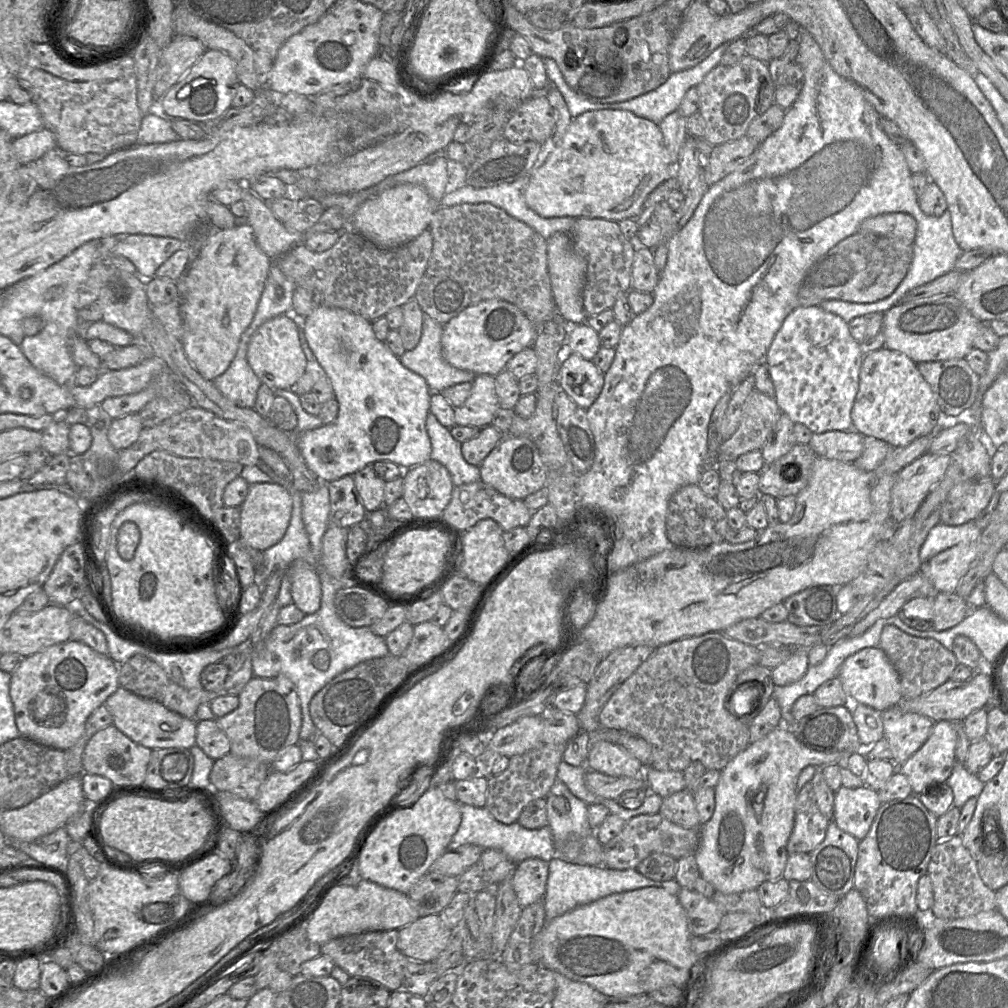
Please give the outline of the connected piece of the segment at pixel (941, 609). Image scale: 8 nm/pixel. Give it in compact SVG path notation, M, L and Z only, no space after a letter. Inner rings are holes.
M937 593L933 598L932 630L944 631L958 625L969 614L968 602L957 593Z

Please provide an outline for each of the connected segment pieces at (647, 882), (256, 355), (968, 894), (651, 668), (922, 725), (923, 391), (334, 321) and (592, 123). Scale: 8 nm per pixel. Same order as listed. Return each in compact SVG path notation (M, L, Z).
M559 858L549 862L549 873L542 901L545 907L546 922L573 910L614 893L631 891L644 887L662 887L671 894L677 895L682 889L675 879L654 881L643 876L636 868L618 870L606 866L591 866L569 863Z
M283 314L263 323L249 340L247 361L255 375L271 390L293 389L307 367L295 316Z
M955 835L936 844L926 874L932 883L931 911L936 918L958 919L984 911L997 910L996 891L982 881L976 862L963 845L961 835Z
M709 632L700 636L683 638L665 645L662 645L651 653L636 671L628 677L611 695L599 713L599 723L602 728L615 729L624 731L631 735L637 736L645 740L651 745L653 760L650 767L658 771L680 771L683 772L692 762L701 762L707 770L721 771L727 763L736 755L743 751L750 744L749 726L745 725L725 706L725 698L737 676L748 667L759 664L758 647L744 644L738 640L731 639L723 634L723 632Z
M890 707L882 712L883 737L887 740L892 752L892 762L902 765L926 742L932 733L935 721L932 719L910 712L903 712L897 707Z
M880 348L864 355L859 388L851 410L852 429L863 437L887 442L892 448L904 447L929 434L940 416L940 407L917 364L904 353Z
M320 305L304 320L304 336L320 369L329 378L339 411L335 421L309 430L295 439L304 461L317 478L330 483L346 475L354 475L377 461L391 461L400 467L415 467L431 459L431 441L426 430L433 392L426 380L404 367L399 357L374 334L372 322L340 308Z
M595 110L587 111L572 119L560 144L550 145L548 150L530 174L530 181L525 190L527 206L544 218L574 217L574 218L598 218L619 222L624 219L636 219L640 214L643 204L650 193L673 175L675 165L670 161L664 146L663 135L658 124L636 116L626 110Z

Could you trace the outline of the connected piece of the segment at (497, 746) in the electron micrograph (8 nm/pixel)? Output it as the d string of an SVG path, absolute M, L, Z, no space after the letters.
M524 716L514 723L492 731L486 750L475 758L476 773L489 778L492 766L500 756L509 758L536 748L541 743L543 723L540 716Z

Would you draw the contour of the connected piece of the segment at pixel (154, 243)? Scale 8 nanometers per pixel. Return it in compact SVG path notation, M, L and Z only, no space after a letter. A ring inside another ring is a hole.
M133 234L120 238L113 256L123 256L137 269L137 275L149 280L176 251L186 248L187 241L171 237Z

